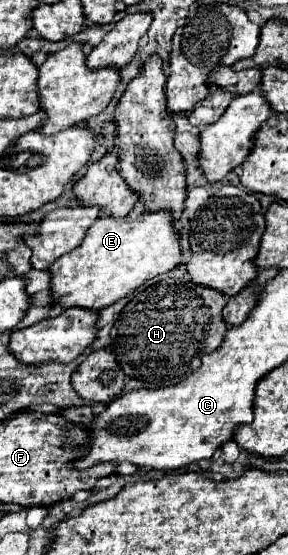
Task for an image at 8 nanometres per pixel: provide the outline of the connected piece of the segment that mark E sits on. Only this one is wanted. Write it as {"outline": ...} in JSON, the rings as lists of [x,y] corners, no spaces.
{"outline":[[[141,213],[135,221],[129,217],[101,217],[85,235],[83,243],[59,257],[51,267],[51,297],[63,309],[83,307],[101,311],[125,295],[133,293],[145,281],[175,269],[183,259],[179,233],[175,231],[171,213]]]}

